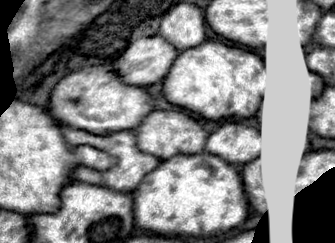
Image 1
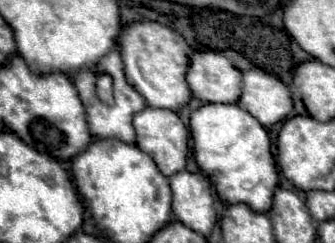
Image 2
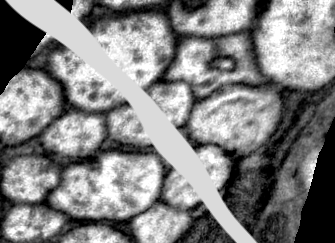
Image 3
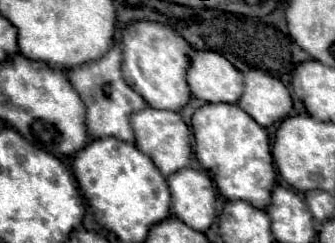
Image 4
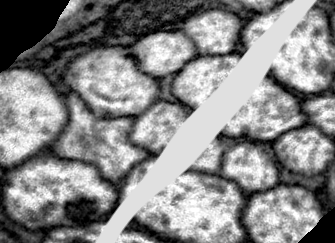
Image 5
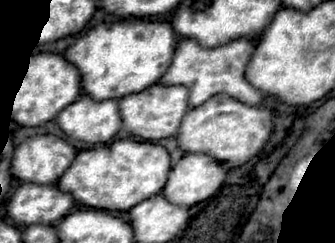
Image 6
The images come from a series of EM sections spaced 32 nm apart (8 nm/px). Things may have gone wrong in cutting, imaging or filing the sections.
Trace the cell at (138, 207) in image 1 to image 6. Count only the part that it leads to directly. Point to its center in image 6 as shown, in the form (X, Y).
(114, 60)

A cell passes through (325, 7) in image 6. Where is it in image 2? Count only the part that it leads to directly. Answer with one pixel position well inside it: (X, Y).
(73, 27)

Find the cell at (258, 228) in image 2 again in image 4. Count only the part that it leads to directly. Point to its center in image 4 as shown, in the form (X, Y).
(247, 232)

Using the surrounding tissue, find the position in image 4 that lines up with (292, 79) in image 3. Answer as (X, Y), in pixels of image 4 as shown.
(107, 22)

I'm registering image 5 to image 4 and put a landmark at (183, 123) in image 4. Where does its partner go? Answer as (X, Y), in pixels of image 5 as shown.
(170, 104)

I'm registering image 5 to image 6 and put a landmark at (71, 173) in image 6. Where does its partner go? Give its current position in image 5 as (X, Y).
(286, 125)

